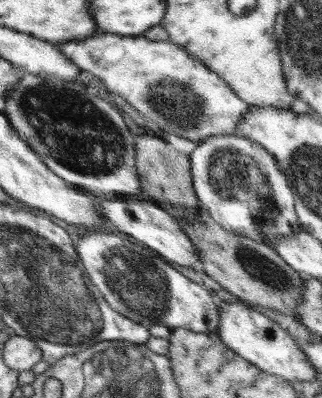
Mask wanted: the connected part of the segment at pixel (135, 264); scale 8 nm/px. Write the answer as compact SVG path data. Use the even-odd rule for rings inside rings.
M92 232L82 236L76 246L92 284L101 292L104 300L115 311L148 329L152 325L162 324L171 330L180 327L192 332L218 334L218 302L210 291L188 280L155 250L132 244L120 236L122 234L114 236L106 232Z

